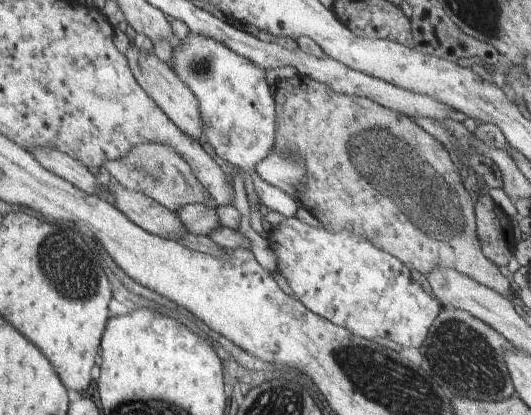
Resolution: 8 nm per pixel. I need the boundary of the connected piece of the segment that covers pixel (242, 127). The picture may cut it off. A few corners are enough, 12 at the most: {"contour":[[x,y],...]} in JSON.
{"contour":[[203,33],[167,64],[203,140],[257,177],[278,131],[266,71]]}

